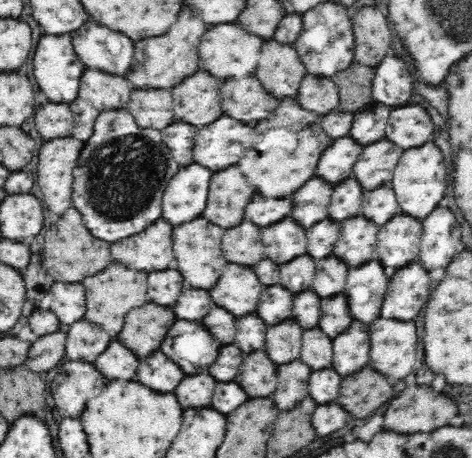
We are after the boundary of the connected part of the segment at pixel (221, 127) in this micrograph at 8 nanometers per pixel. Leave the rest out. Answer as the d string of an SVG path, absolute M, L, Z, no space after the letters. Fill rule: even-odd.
M220 117L212 125L198 131L194 145L194 161L212 171L222 171L236 165L252 147L252 127L230 117Z

